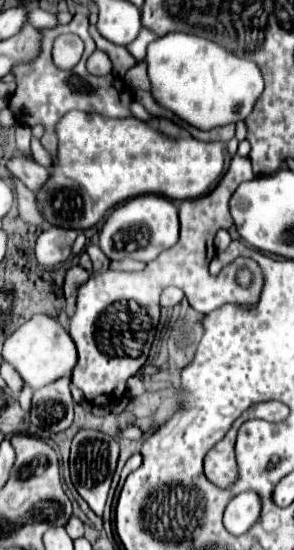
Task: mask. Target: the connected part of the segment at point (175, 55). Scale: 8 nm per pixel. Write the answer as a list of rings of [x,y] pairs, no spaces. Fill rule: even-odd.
[[[169,33],[155,39],[147,47],[145,63],[149,67],[153,97],[197,129],[213,129],[243,121],[263,93],[263,77],[257,63],[241,59],[197,35]]]

